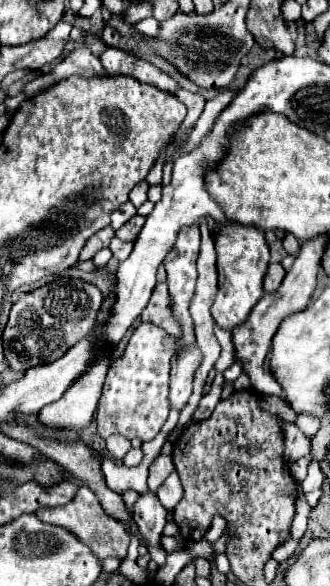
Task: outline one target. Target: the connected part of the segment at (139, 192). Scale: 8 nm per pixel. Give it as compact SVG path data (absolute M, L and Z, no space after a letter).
M140 182L138 186L132 188L132 192L130 192L130 202L132 202L136 208L146 202L146 192L148 192L148 188L150 188L148 182Z

